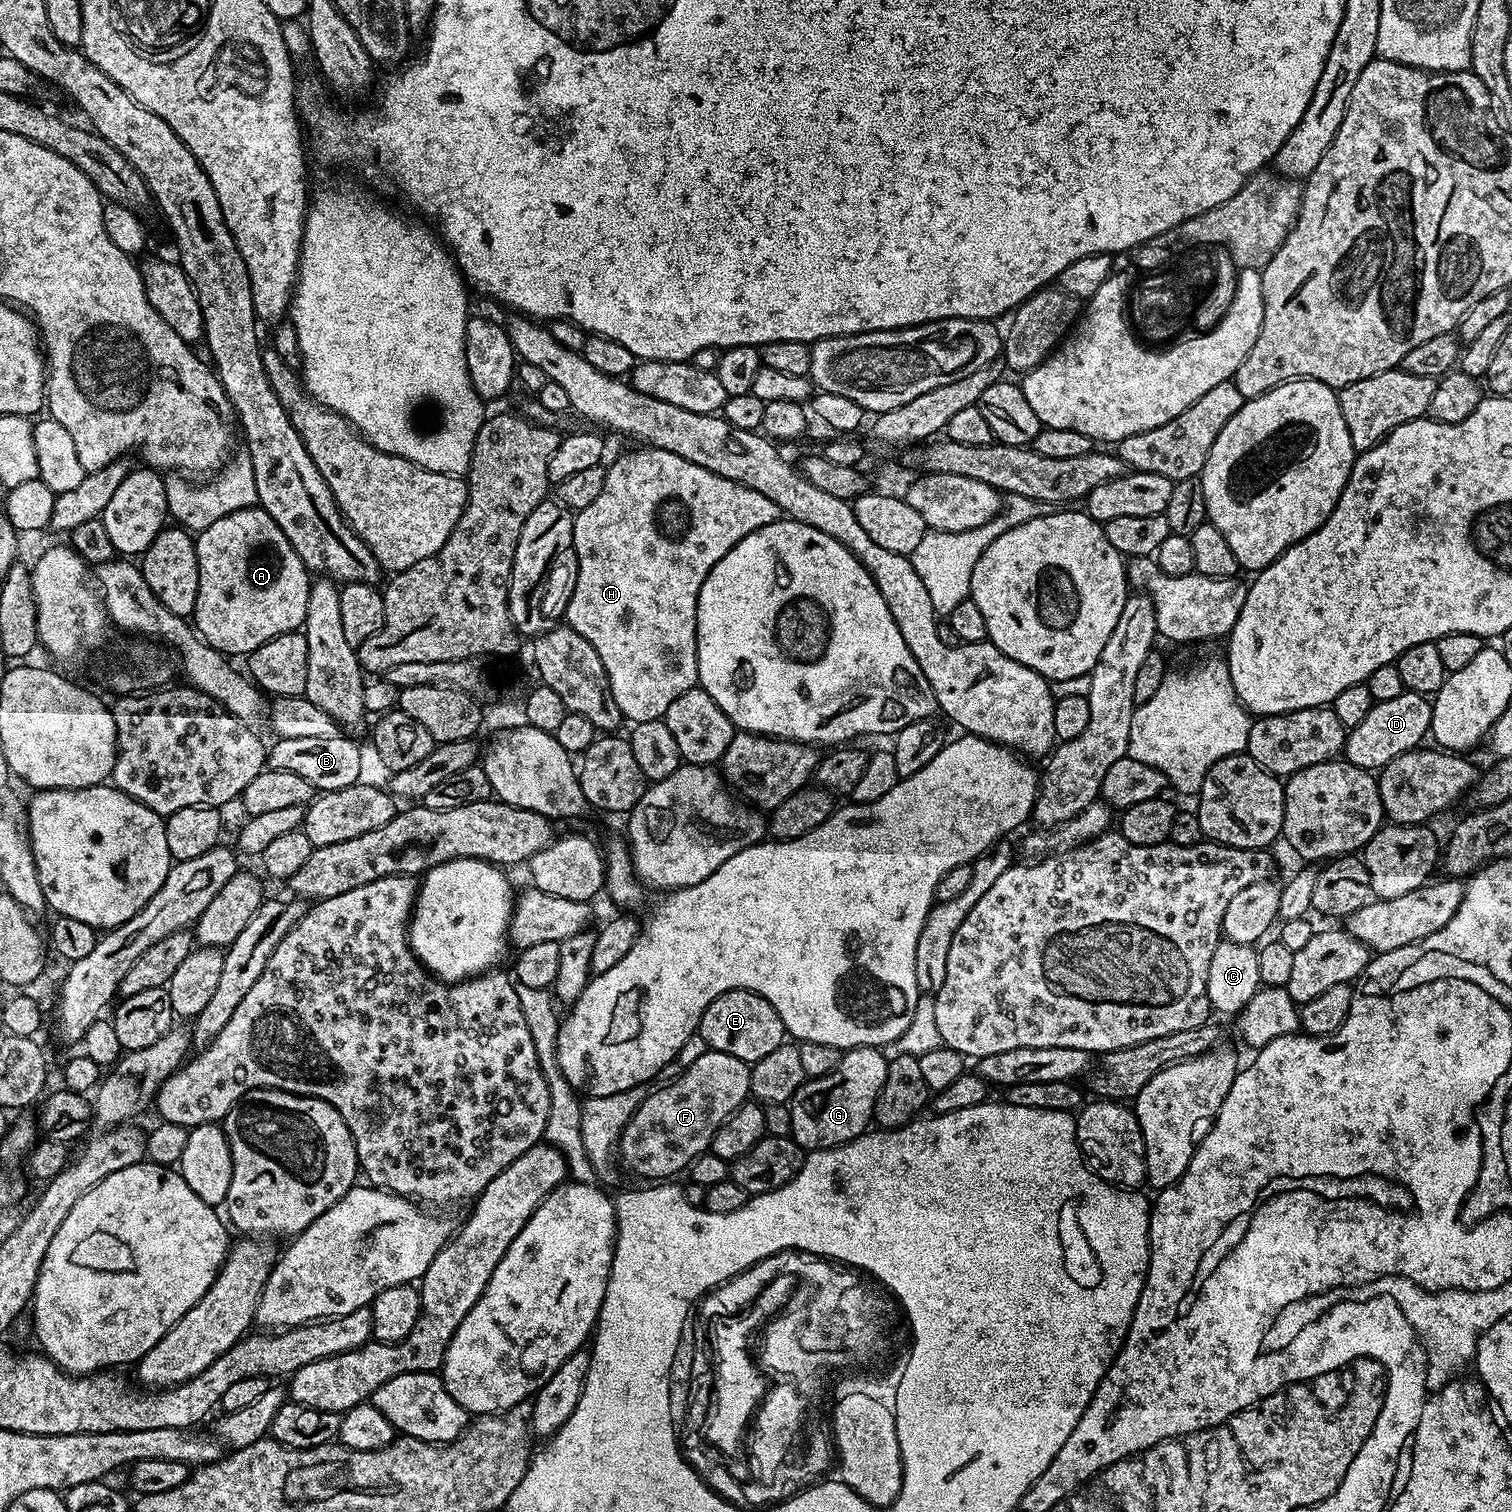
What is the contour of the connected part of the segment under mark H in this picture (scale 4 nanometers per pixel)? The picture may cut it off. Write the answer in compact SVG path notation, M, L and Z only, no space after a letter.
M642 446L638 452L628 452L620 456L612 465L607 465L606 482L602 486L602 494L590 502L574 516L574 534L572 535L572 548L576 552L576 585L572 588L572 597L569 598L567 627L572 628L594 650L598 650L598 658L602 658L602 666L606 666L608 675L608 691L610 699L618 702L618 710L625 721L632 724L641 724L651 720L662 720L666 710L670 710L670 702L674 698L682 698L682 694L689 692L698 684L698 646L696 645L696 611L698 610L698 594L702 590L702 582L714 570L716 563L722 559L733 546L746 534L754 534L767 524L773 524L781 519L782 513L766 494L758 494L758 490L750 490L738 482L730 482L730 478L722 478L702 466L694 466L694 462L686 462L678 454L670 450Z

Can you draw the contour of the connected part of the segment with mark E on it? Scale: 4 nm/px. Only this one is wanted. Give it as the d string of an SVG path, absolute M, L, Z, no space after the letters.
M735 988L714 998L714 1002L710 1002L702 1014L698 1035L711 1051L730 1054L749 1066L766 1058L766 1054L778 1050L778 1046L786 1040L784 1023L778 1010L774 1010L766 998L745 988Z

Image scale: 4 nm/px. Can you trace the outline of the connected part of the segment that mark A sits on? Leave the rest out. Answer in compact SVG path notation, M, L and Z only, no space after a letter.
M259 506L218 518L195 537L198 598L194 628L205 644L229 657L258 650L278 634L295 632L306 618L310 573L286 534Z

